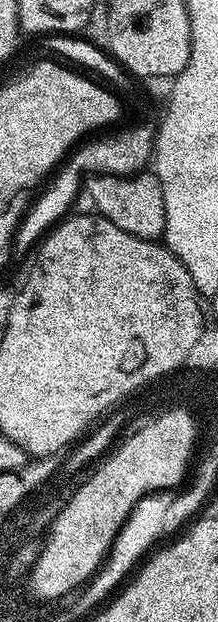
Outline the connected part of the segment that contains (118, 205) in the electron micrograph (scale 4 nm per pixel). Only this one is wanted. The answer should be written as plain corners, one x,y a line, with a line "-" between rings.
142,171
132,177
112,177
106,173
89,175
83,181
84,192
95,199
95,210
115,227
139,239
156,241
165,235
165,204
156,172

